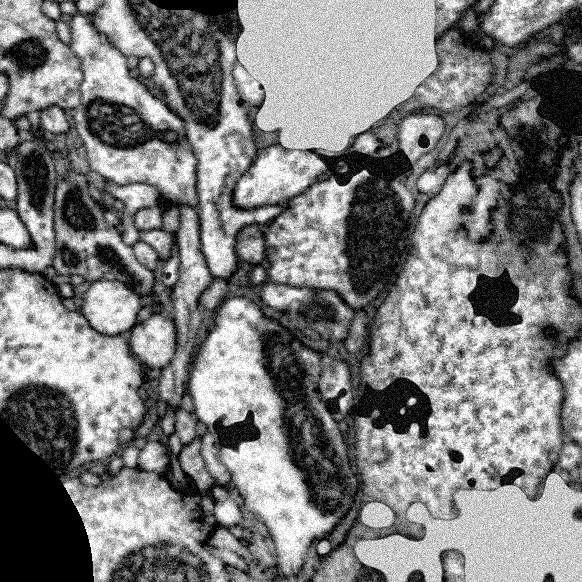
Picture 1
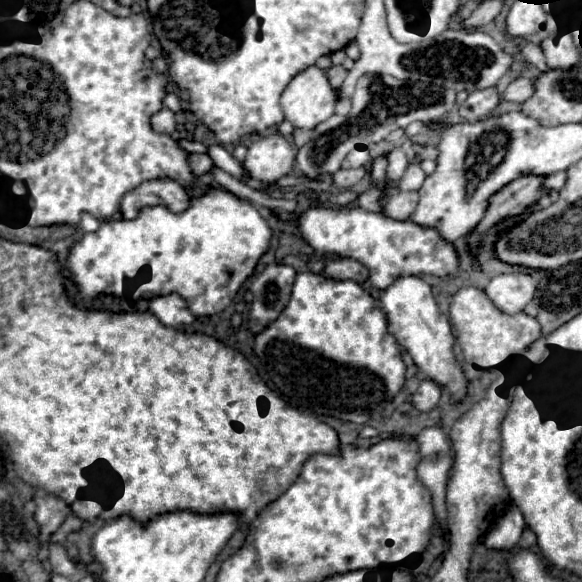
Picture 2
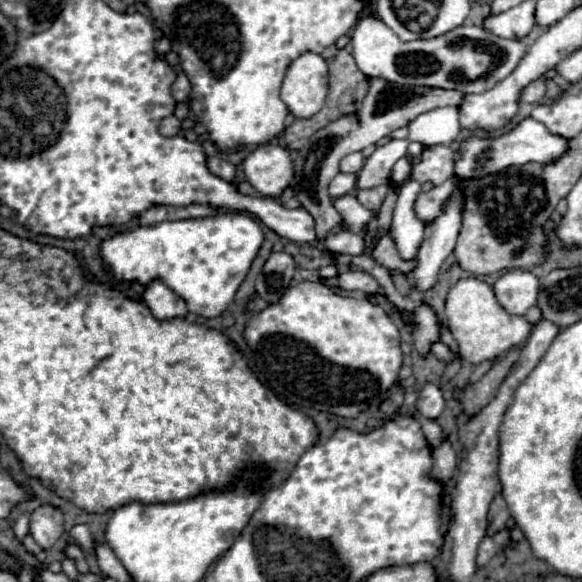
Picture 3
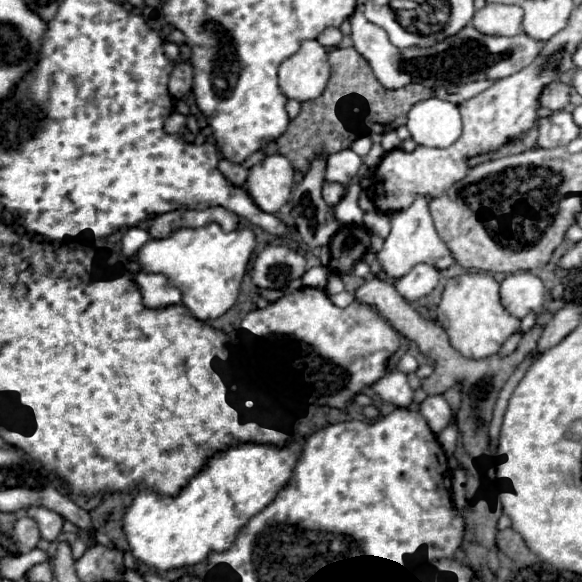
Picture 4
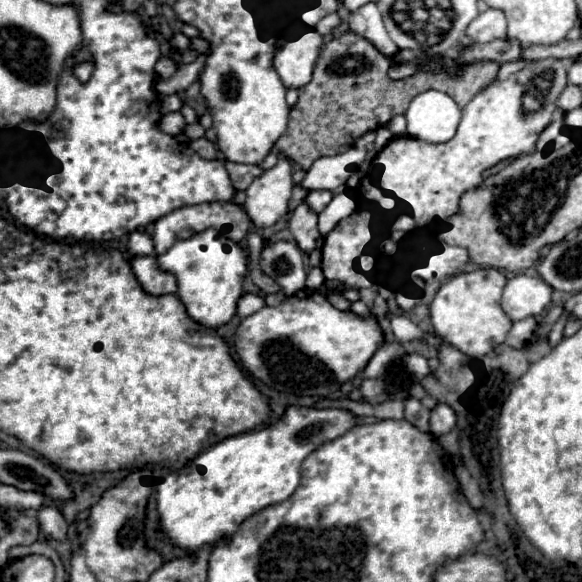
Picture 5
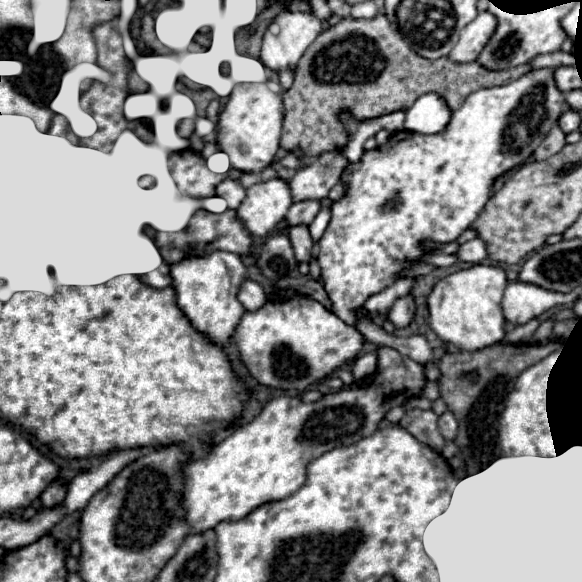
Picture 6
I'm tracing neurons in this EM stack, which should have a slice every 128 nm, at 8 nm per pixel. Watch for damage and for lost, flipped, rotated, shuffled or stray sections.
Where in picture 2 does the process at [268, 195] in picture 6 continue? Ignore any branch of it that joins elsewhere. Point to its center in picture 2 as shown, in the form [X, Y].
[272, 158]

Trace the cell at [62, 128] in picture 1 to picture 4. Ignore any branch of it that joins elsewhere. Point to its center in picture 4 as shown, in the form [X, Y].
[556, 96]

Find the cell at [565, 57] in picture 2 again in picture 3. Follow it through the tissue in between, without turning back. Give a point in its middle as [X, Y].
[575, 68]

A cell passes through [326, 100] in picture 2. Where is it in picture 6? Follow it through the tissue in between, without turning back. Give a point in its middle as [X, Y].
[289, 36]

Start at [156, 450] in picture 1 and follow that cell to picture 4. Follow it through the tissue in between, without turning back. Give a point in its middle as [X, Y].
[177, 124]

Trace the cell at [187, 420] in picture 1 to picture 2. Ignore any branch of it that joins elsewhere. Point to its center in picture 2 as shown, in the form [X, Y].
[199, 164]

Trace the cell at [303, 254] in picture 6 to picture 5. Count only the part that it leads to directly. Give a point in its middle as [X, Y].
[303, 226]

